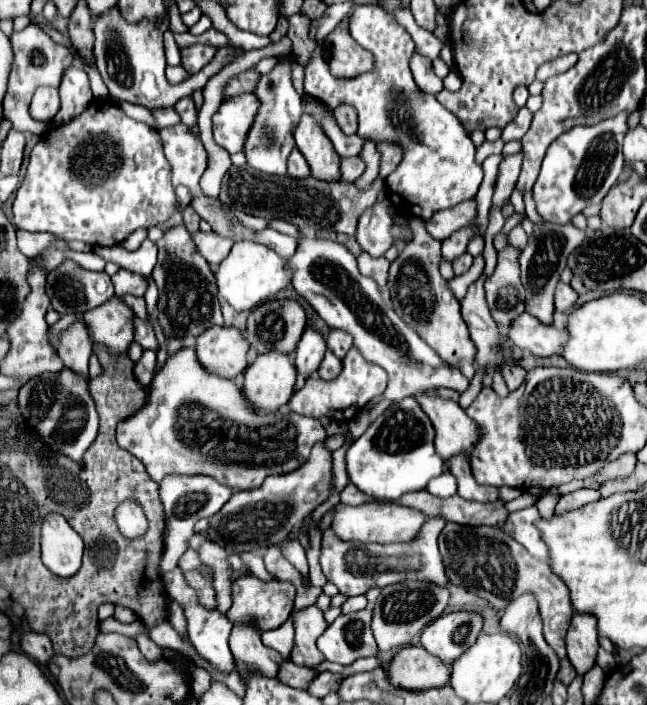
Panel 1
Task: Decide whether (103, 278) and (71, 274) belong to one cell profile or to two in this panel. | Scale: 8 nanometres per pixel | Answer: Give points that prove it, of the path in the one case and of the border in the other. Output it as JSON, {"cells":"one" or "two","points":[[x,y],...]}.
{"cells":"one","points":[[87,276]]}

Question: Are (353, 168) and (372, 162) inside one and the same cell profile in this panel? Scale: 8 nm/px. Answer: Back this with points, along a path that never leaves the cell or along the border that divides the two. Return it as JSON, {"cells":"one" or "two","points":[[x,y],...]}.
{"cells":"two","points":[[356,184],[356,182],[365,174],[366,171],[366,163],[359,156]]}

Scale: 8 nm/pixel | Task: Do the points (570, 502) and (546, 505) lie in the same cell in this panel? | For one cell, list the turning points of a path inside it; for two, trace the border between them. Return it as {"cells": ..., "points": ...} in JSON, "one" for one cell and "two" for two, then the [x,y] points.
{"cells":"two","points":[[555,514],[557,503],[559,502],[559,499],[562,496]]}

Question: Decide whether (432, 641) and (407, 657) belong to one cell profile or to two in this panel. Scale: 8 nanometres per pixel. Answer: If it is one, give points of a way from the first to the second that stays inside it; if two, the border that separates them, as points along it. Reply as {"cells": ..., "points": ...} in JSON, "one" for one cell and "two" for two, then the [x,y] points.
{"cells":"two","points":[[421,646],[429,651],[429,653],[442,659],[443,663],[447,663],[450,666]]}

